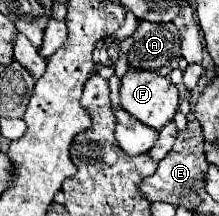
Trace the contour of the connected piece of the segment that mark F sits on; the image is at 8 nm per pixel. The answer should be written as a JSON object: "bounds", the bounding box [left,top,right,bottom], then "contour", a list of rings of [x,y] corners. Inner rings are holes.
{"bounds":[120,70,180,130],"contour":[[[128,70],[122,78],[122,84],[120,84],[122,108],[130,112],[136,120],[140,120],[142,124],[154,130],[162,130],[172,120],[174,112],[178,110],[178,102],[180,102],[178,90],[166,76],[160,76],[150,70]]]}

